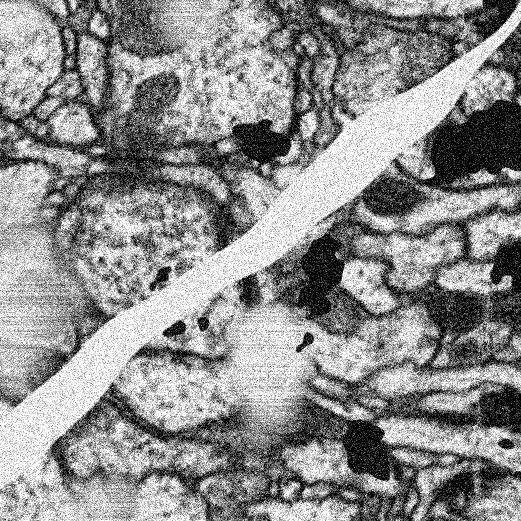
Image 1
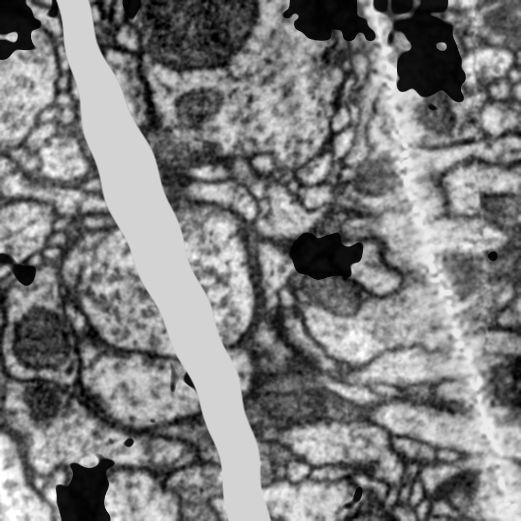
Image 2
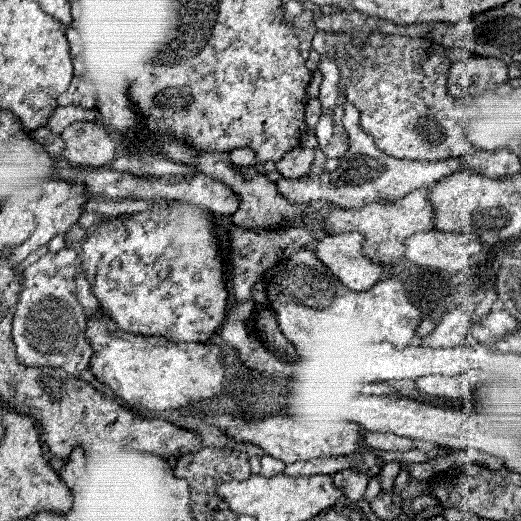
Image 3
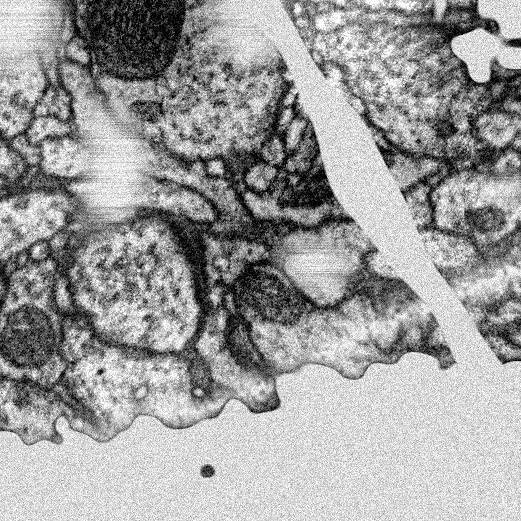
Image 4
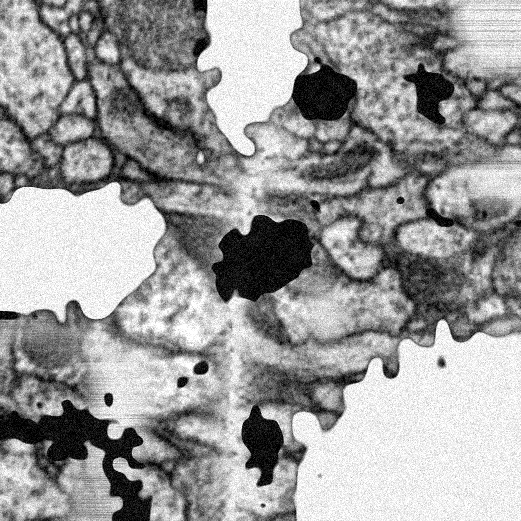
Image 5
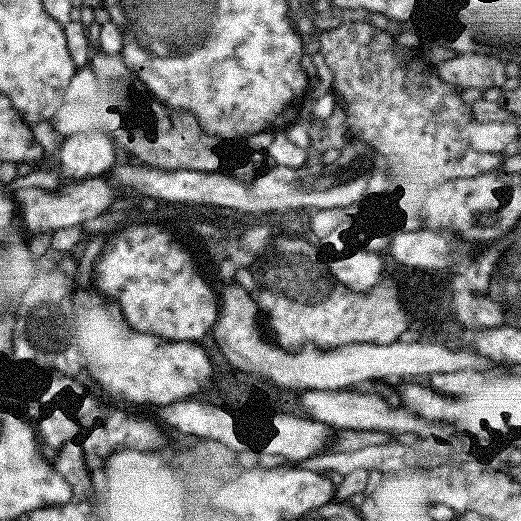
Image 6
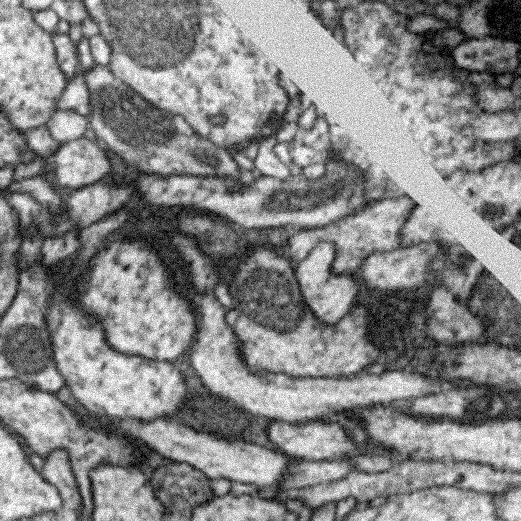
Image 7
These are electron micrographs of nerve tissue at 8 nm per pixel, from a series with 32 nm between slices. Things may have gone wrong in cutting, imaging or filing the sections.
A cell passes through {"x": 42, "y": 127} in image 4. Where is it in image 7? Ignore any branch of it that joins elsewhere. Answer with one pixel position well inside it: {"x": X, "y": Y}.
{"x": 69, "y": 126}

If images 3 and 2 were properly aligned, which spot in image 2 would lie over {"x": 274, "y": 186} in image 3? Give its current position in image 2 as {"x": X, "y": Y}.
{"x": 290, "y": 192}

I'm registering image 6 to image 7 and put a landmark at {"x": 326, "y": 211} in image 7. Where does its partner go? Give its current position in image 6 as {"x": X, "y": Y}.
{"x": 345, "y": 191}

